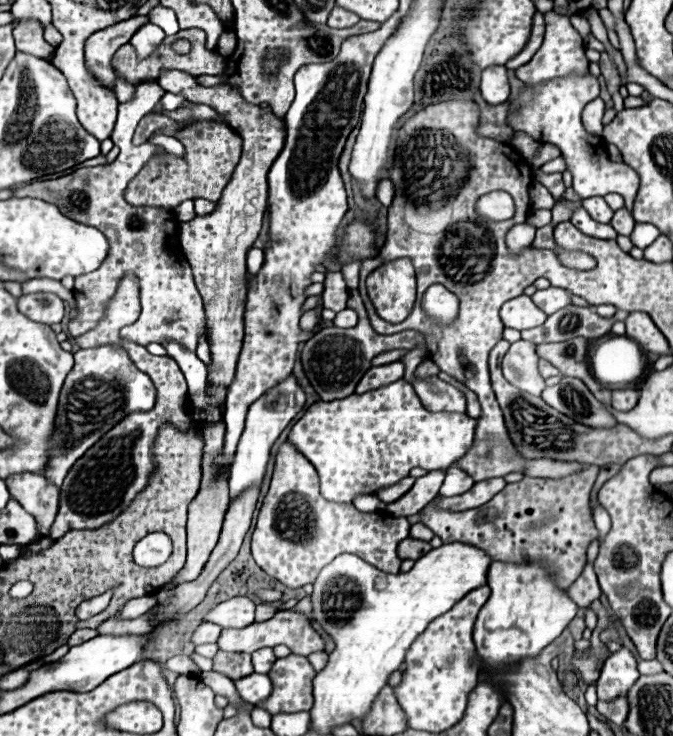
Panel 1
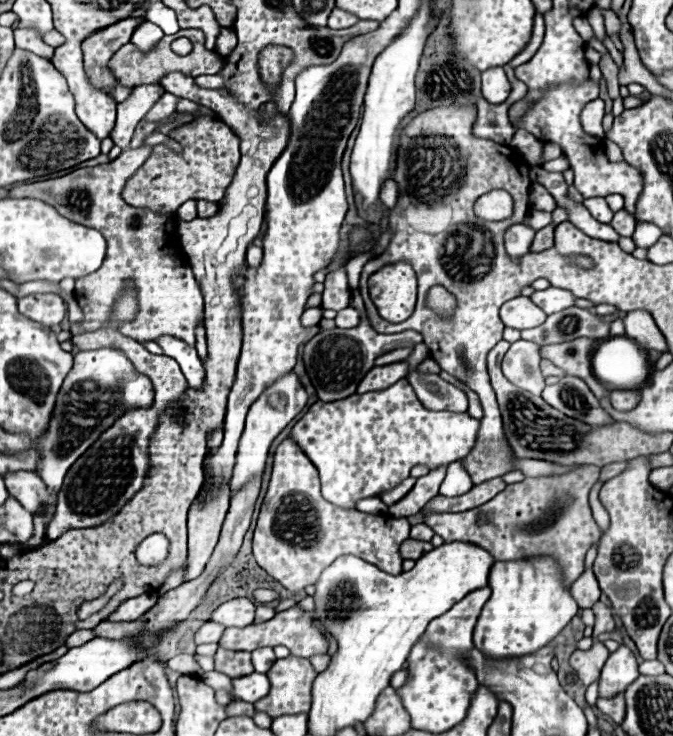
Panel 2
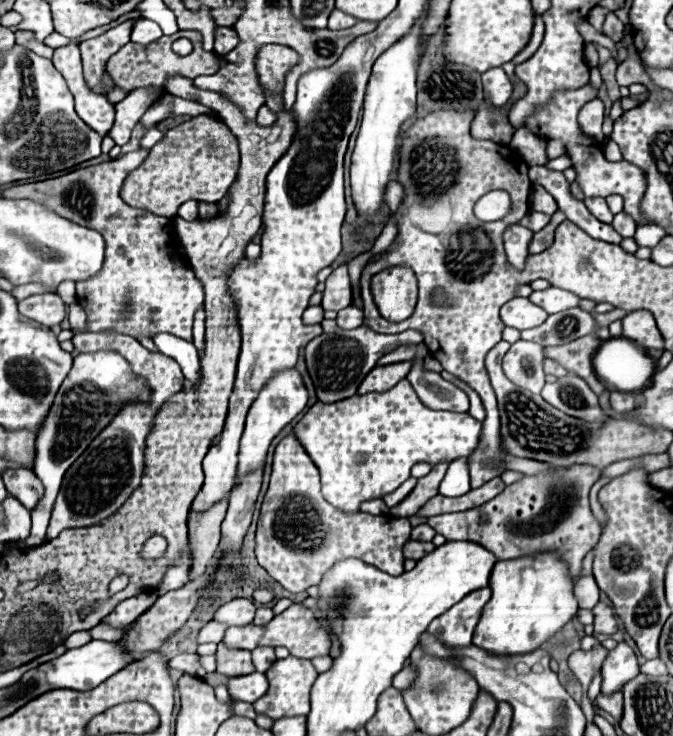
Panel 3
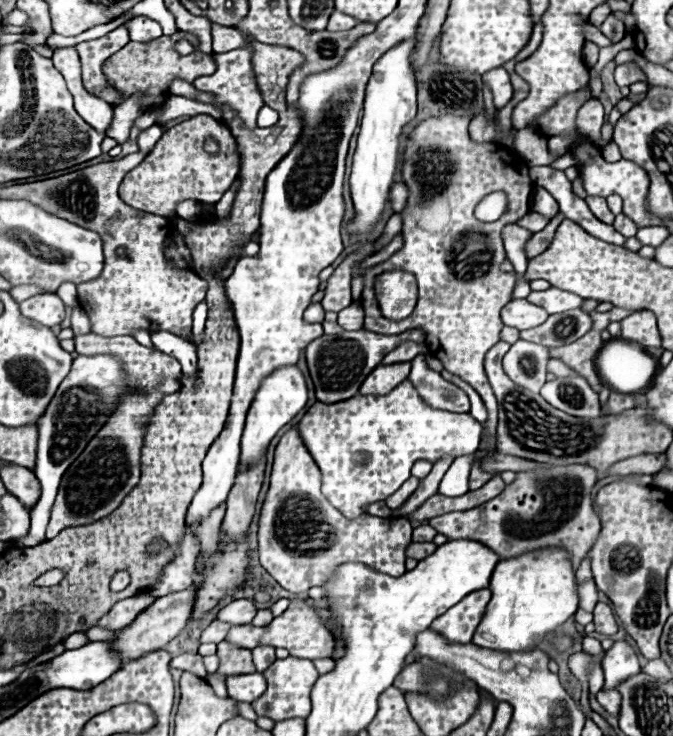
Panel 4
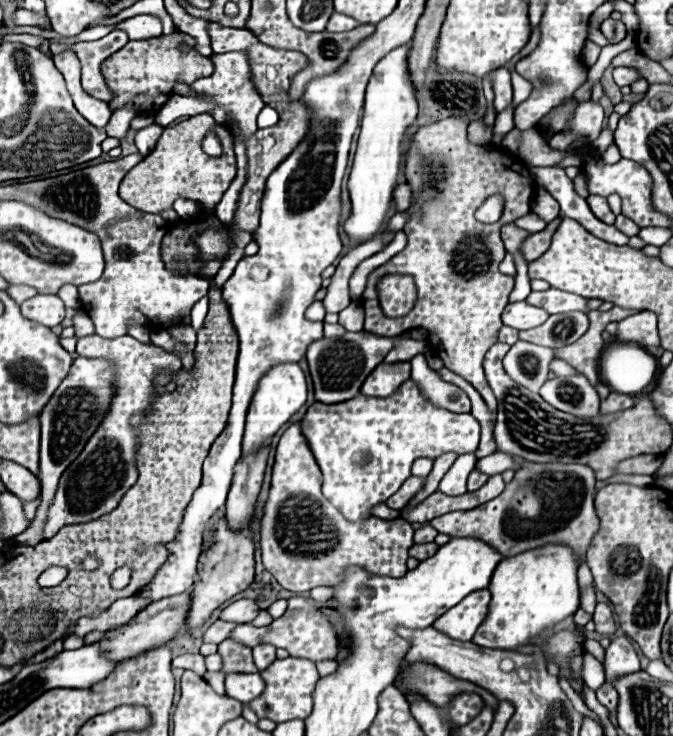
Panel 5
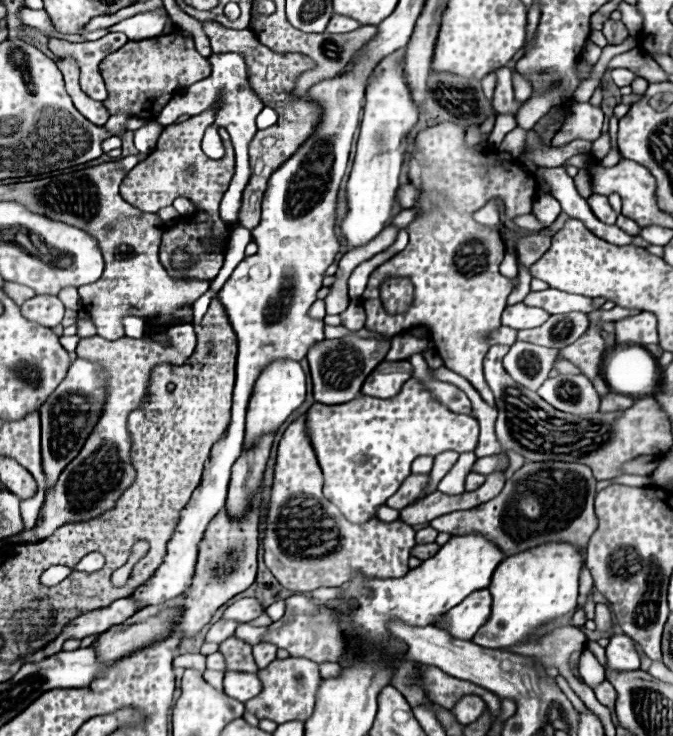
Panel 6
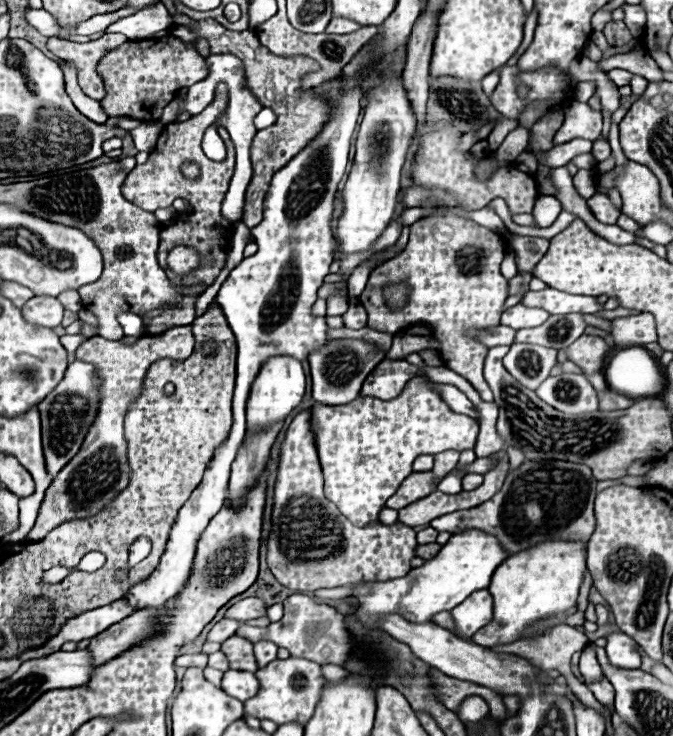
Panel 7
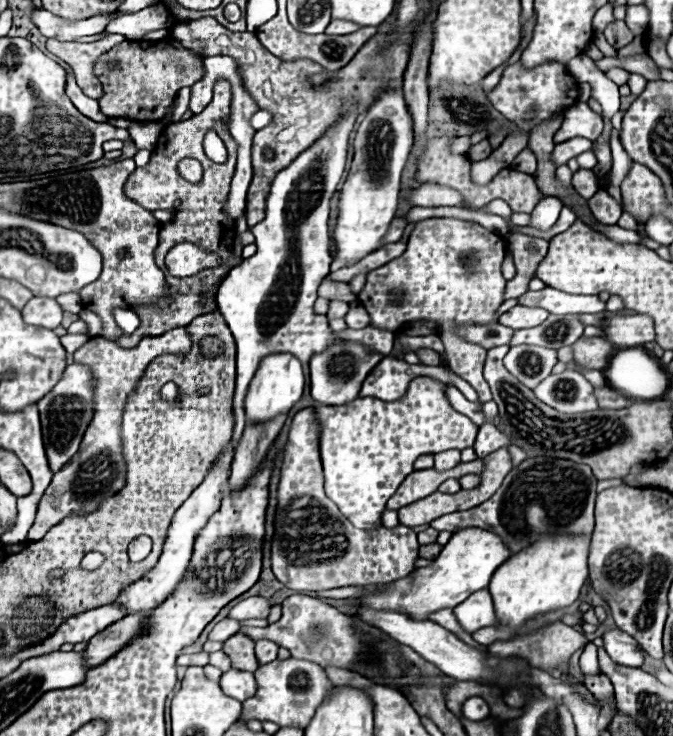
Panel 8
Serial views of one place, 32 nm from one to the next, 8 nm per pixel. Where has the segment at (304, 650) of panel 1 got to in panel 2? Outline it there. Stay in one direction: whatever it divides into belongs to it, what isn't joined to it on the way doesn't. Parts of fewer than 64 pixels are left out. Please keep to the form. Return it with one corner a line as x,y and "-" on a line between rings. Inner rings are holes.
298,606
278,612
272,620
262,622
262,624
250,624
246,628
226,628
218,644
224,650
234,650
234,652
252,652
264,646
270,646
270,648
286,646
294,656
300,656
300,658
310,658
314,654
326,654
326,648
328,648
328,642
322,636
322,632
314,626
310,612
304,612

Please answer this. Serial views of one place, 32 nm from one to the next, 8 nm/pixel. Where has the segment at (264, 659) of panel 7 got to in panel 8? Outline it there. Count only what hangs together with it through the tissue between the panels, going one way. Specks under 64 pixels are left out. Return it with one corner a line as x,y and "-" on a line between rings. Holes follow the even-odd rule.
258,640
256,642
256,658
258,658
258,664
260,666
264,666
264,664
268,664
268,662
272,662
272,660
276,660
276,654
278,654
278,644
274,644
274,642
270,642
270,640

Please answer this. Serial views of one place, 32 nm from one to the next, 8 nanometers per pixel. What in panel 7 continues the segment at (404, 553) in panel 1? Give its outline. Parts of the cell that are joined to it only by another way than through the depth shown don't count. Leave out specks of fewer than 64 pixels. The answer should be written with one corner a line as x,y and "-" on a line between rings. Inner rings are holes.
422,544
422,546
418,546
416,550
414,550
414,554
418,556
418,558
424,558
424,560
430,560
434,554
438,554
438,550
440,550
440,544

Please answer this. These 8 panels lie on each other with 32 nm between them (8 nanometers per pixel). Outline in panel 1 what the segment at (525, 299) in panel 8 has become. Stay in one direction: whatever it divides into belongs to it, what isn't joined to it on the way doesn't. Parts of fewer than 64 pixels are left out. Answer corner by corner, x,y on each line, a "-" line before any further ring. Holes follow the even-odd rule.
554,286
546,288
546,290
538,290
536,294
532,294
532,302
546,314
554,314
558,310
562,310
562,306
570,304
570,294
566,290
558,290

